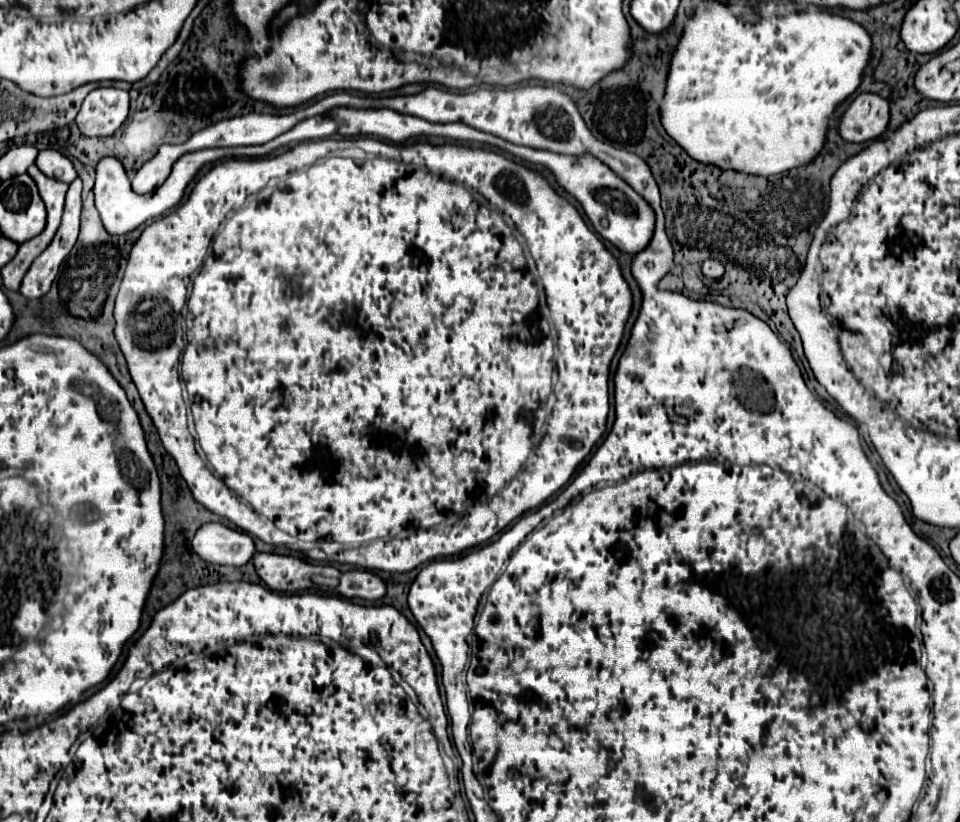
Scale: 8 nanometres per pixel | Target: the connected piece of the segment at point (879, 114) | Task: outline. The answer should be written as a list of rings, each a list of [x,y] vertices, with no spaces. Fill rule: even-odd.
[[[862,92],[844,108],[836,128],[846,142],[866,142],[884,132],[888,118],[888,100],[872,92]]]

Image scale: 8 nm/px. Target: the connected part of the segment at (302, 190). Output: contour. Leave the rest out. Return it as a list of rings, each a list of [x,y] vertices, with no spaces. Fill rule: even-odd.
[[[372,137],[372,138],[360,138],[360,140],[340,140],[340,141],[339,141],[339,140],[335,140],[335,139],[331,139],[331,138],[328,138],[328,139],[320,139],[320,140],[316,140],[316,141],[315,141],[315,140],[312,140],[312,141],[305,141],[305,142],[302,142],[302,144],[297,144],[297,145],[295,145],[295,146],[294,146],[294,147],[292,147],[292,148],[290,148],[290,149],[288,149],[288,152],[284,152],[284,154],[280,154],[280,156],[274,156],[274,155],[271,155],[271,156],[266,156],[266,157],[262,157],[262,158],[228,158],[228,159],[227,159],[227,158],[226,158],[226,159],[224,159],[224,160],[222,160],[222,161],[219,161],[219,162],[217,162],[217,163],[216,163],[216,164],[214,164],[214,165],[213,165],[213,166],[212,166],[212,170],[210,170],[210,172],[208,172],[208,174],[204,174],[204,176],[202,176],[202,178],[200,178],[200,180],[198,180],[198,184],[196,184],[196,186],[194,186],[194,190],[192,190],[192,194],[190,194],[190,196],[188,196],[188,200],[186,200],[186,202],[184,202],[184,204],[182,204],[182,206],[180,206],[180,208],[176,208],[176,210],[174,210],[174,212],[170,212],[170,214],[166,214],[166,216],[162,216],[162,218],[160,218],[160,222],[158,222],[158,220],[154,220],[154,222],[152,222],[152,224],[150,224],[150,226],[146,226],[146,228],[144,228],[144,232],[142,232],[142,234],[140,234],[140,238],[138,238],[138,240],[136,240],[136,244],[134,244],[134,246],[132,246],[132,252],[130,252],[130,260],[128,260],[128,266],[126,266],[126,274],[124,274],[124,278],[122,278],[122,284],[120,284],[120,290],[119,290],[119,292],[118,292],[118,296],[117,296],[117,298],[116,298],[116,310],[114,310],[114,320],[116,320],[116,338],[118,338],[118,344],[120,344],[120,348],[122,348],[122,352],[124,352],[124,356],[126,356],[126,362],[128,362],[128,370],[130,370],[130,376],[132,376],[132,380],[134,380],[134,384],[136,384],[136,388],[138,388],[138,392],[140,392],[140,398],[142,398],[142,402],[144,402],[144,406],[146,406],[146,412],[148,412],[148,414],[150,414],[150,418],[152,418],[152,422],[154,422],[154,426],[156,426],[156,430],[158,430],[158,436],[160,436],[160,440],[162,440],[162,444],[164,444],[164,448],[166,448],[166,450],[168,450],[168,454],[170,454],[170,456],[172,456],[172,458],[174,458],[174,460],[176,460],[176,464],[178,464],[178,470],[180,470],[180,474],[182,474],[182,478],[184,478],[184,480],[186,480],[186,484],[188,484],[188,488],[190,488],[190,490],[192,490],[192,494],[194,494],[194,498],[196,498],[196,500],[198,500],[198,502],[200,502],[200,504],[202,504],[202,506],[206,506],[206,508],[208,508],[208,510],[210,510],[210,512],[214,512],[214,514],[218,514],[218,516],[224,516],[224,518],[228,518],[228,520],[230,520],[230,522],[232,522],[232,524],[236,524],[236,526],[238,526],[238,528],[240,528],[240,530],[244,530],[244,532],[248,532],[248,534],[250,534],[250,535],[251,535],[251,536],[253,536],[253,537],[256,537],[256,538],[258,538],[258,539],[260,539],[260,540],[264,540],[264,542],[272,542],[272,544],[273,544],[273,545],[276,545],[276,546],[279,546],[279,545],[281,545],[281,544],[286,544],[286,542],[282,542],[282,540],[276,540],[276,538],[278,538],[278,532],[280,532],[280,534],[288,534],[288,536],[292,536],[292,538],[294,538],[294,540],[302,540],[302,542],[316,542],[316,540],[320,540],[320,538],[322,538],[322,540],[330,540],[330,542],[340,542],[340,544],[344,544],[344,548],[342,548],[342,550],[340,550],[340,552],[338,552],[338,554],[334,554],[334,556],[332,556],[332,560],[334,560],[334,562],[342,562],[342,564],[354,564],[354,566],[362,566],[362,568],[366,568],[366,570],[386,570],[386,572],[408,572],[408,570],[414,570],[414,568],[416,568],[416,566],[420,566],[420,564],[426,564],[426,562],[430,562],[430,560],[432,560],[432,558],[442,558],[442,556],[458,556],[458,554],[460,554],[460,552],[464,552],[464,550],[468,550],[468,548],[472,548],[472,546],[478,546],[478,544],[482,544],[482,542],[486,542],[486,540],[490,540],[490,538],[492,538],[492,536],[494,536],[494,534],[498,534],[498,532],[500,532],[500,530],[504,530],[504,528],[506,528],[506,526],[508,526],[508,524],[510,524],[510,522],[512,522],[512,520],[516,520],[516,518],[518,518],[518,516],[522,516],[522,514],[524,514],[524,512],[526,512],[526,510],[532,510],[532,508],[536,508],[536,506],[540,506],[540,504],[542,504],[542,502],[544,502],[544,500],[548,500],[548,498],[550,498],[550,496],[552,496],[552,494],[554,494],[554,492],[556,492],[556,490],[560,490],[560,488],[562,488],[562,486],[564,486],[564,484],[566,484],[566,482],[568,482],[568,480],[570,480],[570,476],[572,476],[572,474],[574,474],[574,470],[576,470],[576,466],[578,466],[578,464],[580,464],[580,462],[582,462],[582,460],[584,460],[584,458],[586,458],[586,456],[588,456],[588,454],[590,454],[590,452],[592,452],[592,448],[594,448],[594,444],[596,444],[596,442],[598,442],[598,440],[600,440],[600,438],[602,438],[602,434],[604,434],[604,432],[606,432],[606,420],[608,420],[608,406],[610,406],[610,402],[608,402],[608,374],[610,374],[610,362],[612,362],[612,356],[614,356],[614,352],[616,352],[616,348],[618,348],[618,344],[620,344],[620,338],[622,338],[622,330],[624,330],[624,324],[626,324],[626,320],[628,320],[628,314],[630,314],[630,308],[632,308],[632,294],[630,294],[630,288],[628,288],[628,284],[626,284],[626,280],[624,280],[624,278],[622,278],[622,272],[620,272],[620,268],[618,268],[618,262],[616,262],[616,258],[614,258],[614,256],[612,256],[612,254],[610,254],[610,252],[608,252],[608,250],[606,250],[606,248],[604,248],[604,244],[602,244],[602,242],[600,242],[600,238],[598,238],[598,236],[596,236],[596,234],[594,234],[594,232],[592,232],[592,230],[590,230],[590,228],[588,228],[588,226],[586,226],[586,222],[584,222],[584,219],[583,219],[583,217],[582,217],[582,215],[581,215],[581,214],[578,214],[578,210],[576,210],[576,208],[574,208],[574,206],[572,206],[572,204],[570,204],[570,202],[566,202],[566,200],[564,200],[564,198],[562,198],[562,196],[558,196],[558,194],[556,194],[556,192],[554,192],[554,188],[552,188],[552,186],[550,186],[550,184],[548,184],[548,182],[546,182],[546,180],[544,180],[544,178],[542,178],[542,176],[540,176],[540,174],[536,174],[536,172],[534,172],[534,170],[528,170],[528,168],[524,168],[524,166],[522,166],[522,164],[516,164],[516,162],[514,162],[514,160],[510,160],[510,158],[506,158],[506,156],[502,156],[502,154],[496,154],[496,152],[492,152],[492,150],[480,150],[480,148],[462,148],[462,146],[454,146],[454,144],[444,144],[444,146],[432,146],[432,144],[410,144],[410,146],[394,146],[394,144],[388,144],[388,142],[380,142],[380,140],[377,140],[377,139],[378,139],[378,138],[374,138],[374,137]],[[520,238],[524,238],[524,240],[526,240],[526,244],[528,244],[528,250],[530,250],[530,252],[532,252],[532,258],[534,258],[534,262],[535,262],[535,266],[533,266],[533,267],[534,267],[534,268],[533,268],[533,272],[534,272],[534,275],[535,275],[535,277],[537,277],[537,278],[536,278],[536,279],[537,279],[537,284],[538,284],[538,287],[539,287],[539,290],[540,290],[540,289],[542,289],[542,294],[539,294],[539,296],[538,296],[538,292],[537,292],[537,285],[536,285],[536,280],[534,280],[534,276],[532,276],[532,274],[530,274],[530,272],[528,272],[528,268],[529,268],[529,269],[532,269],[532,266],[526,266],[526,257],[525,257],[525,253],[524,253],[524,245],[523,245],[523,242],[522,242],[522,239],[520,239]],[[196,270],[200,270],[200,272],[198,272],[198,276],[196,276],[196,280],[194,280],[194,290],[192,290],[192,296],[190,296],[190,300],[188,300],[188,314],[186,314],[186,342],[184,342],[184,334],[182,334],[182,322],[184,322],[184,318],[182,318],[182,308],[184,308],[184,302],[186,302],[186,290],[188,290],[188,282],[190,282],[190,276],[192,276],[192,274],[194,274],[194,272],[196,272]],[[518,270],[522,270],[522,290],[518,290]]]

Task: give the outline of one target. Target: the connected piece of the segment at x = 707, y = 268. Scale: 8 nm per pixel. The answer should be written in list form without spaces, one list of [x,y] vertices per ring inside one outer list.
[[[708,258],[702,262],[702,272],[704,272],[704,276],[718,280],[724,274],[724,264],[718,258]]]

